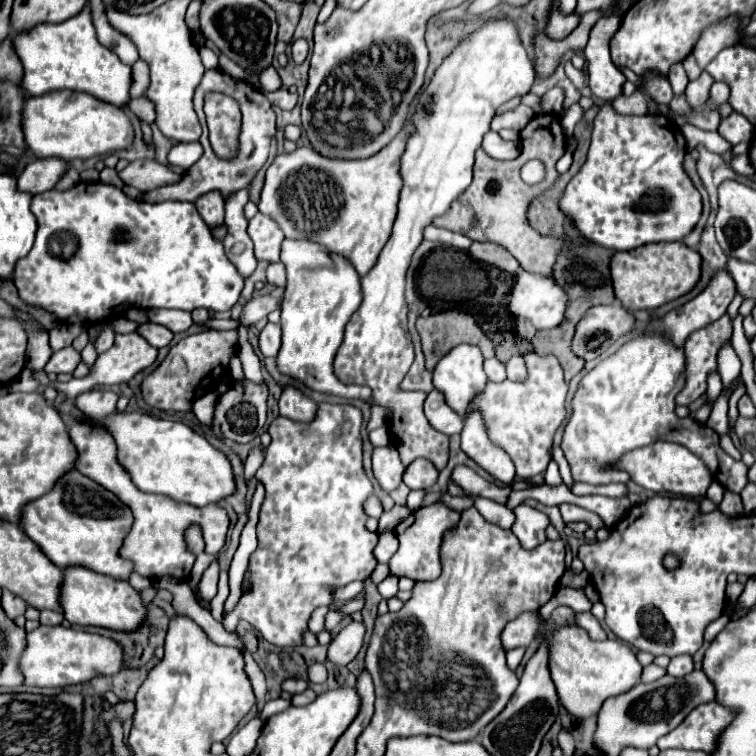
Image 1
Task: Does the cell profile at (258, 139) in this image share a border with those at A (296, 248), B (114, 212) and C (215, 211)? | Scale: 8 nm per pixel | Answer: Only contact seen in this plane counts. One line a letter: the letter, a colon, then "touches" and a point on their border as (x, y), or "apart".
A: apart
B: touches (168, 200)
C: touches (209, 192)

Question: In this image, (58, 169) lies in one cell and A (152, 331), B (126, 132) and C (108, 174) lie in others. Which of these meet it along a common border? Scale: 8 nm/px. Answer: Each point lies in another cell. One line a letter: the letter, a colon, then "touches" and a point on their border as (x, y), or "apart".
A: apart
B: touches (56, 158)
C: apart

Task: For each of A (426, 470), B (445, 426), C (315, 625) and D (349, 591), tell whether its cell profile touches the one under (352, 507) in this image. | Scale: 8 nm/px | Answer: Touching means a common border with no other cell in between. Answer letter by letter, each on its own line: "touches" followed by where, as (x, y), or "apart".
A: apart
B: apart
C: touches (312, 611)
D: touches (341, 586)

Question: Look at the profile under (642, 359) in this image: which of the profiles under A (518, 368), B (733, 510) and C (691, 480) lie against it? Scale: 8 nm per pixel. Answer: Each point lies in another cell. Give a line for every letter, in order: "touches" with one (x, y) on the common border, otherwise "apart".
A: apart
B: touches (732, 491)
C: touches (646, 445)

